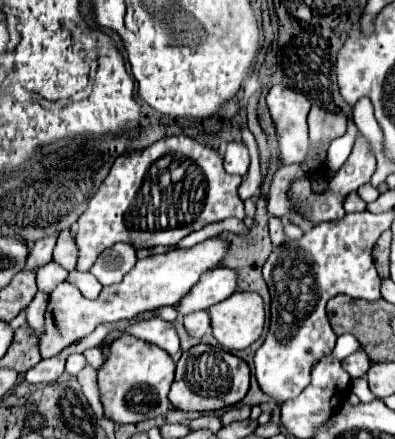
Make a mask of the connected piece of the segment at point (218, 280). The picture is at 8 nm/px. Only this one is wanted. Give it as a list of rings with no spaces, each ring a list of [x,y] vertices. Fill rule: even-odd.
[[[216,267],[212,271],[206,271],[200,281],[188,291],[178,303],[176,311],[180,317],[204,311],[212,307],[214,303],[224,301],[236,291],[236,271],[226,269],[226,267]]]

